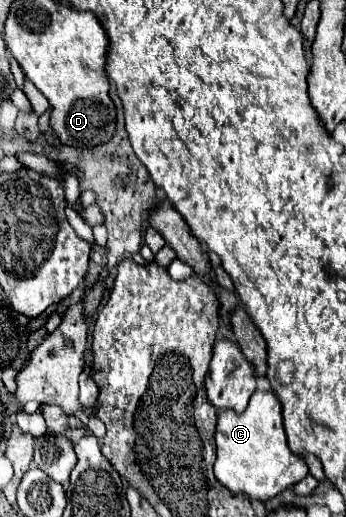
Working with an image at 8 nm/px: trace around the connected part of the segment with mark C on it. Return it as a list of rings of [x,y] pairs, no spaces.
[[[256,391],[250,397],[250,403],[244,413],[220,411],[214,443],[216,479],[232,493],[244,493],[250,499],[268,501],[298,483],[308,473],[306,461],[288,449],[282,425],[282,407],[272,391]]]

